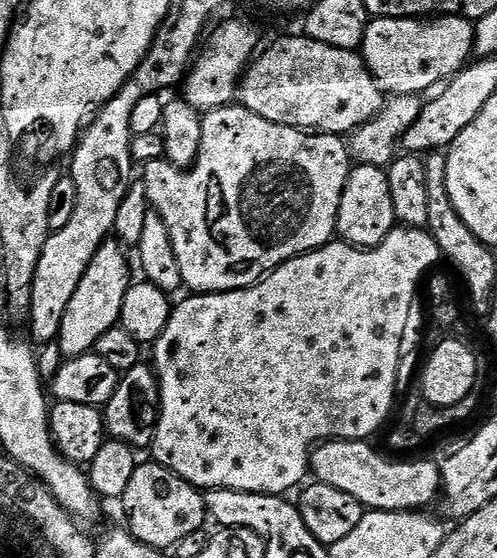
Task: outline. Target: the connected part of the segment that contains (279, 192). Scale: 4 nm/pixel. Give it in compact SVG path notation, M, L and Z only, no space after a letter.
M234 103L225 105L221 109L213 109L204 114L201 119L203 127L203 139L199 143L197 162L187 171L176 169L169 161L146 161L145 194L149 200L152 212L157 213L167 223L167 235L171 235L171 247L175 247L175 259L179 259L179 275L181 284L194 294L198 293L226 293L236 289L251 287L256 281L266 277L268 273L278 269L284 261L290 261L292 257L298 257L301 253L309 253L312 249L321 249L334 240L337 231L337 212L339 211L339 199L343 195L343 187L349 178L351 168L351 154L349 146L340 136L329 133L306 131L295 129L291 126L281 126L279 123L269 122L258 114Z

